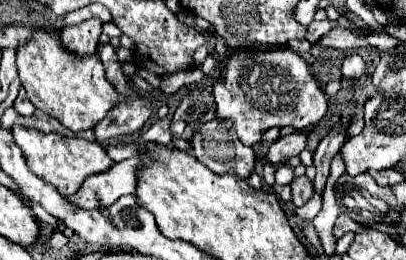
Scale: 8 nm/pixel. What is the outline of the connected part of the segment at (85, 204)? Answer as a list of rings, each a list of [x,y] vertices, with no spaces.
[[[135,155],[131,159],[115,163],[111,169],[99,175],[89,175],[83,181],[79,193],[67,197],[67,201],[73,203],[75,209],[95,209],[99,205],[111,205],[121,195],[131,195],[135,191],[137,171],[149,161],[149,157]]]

